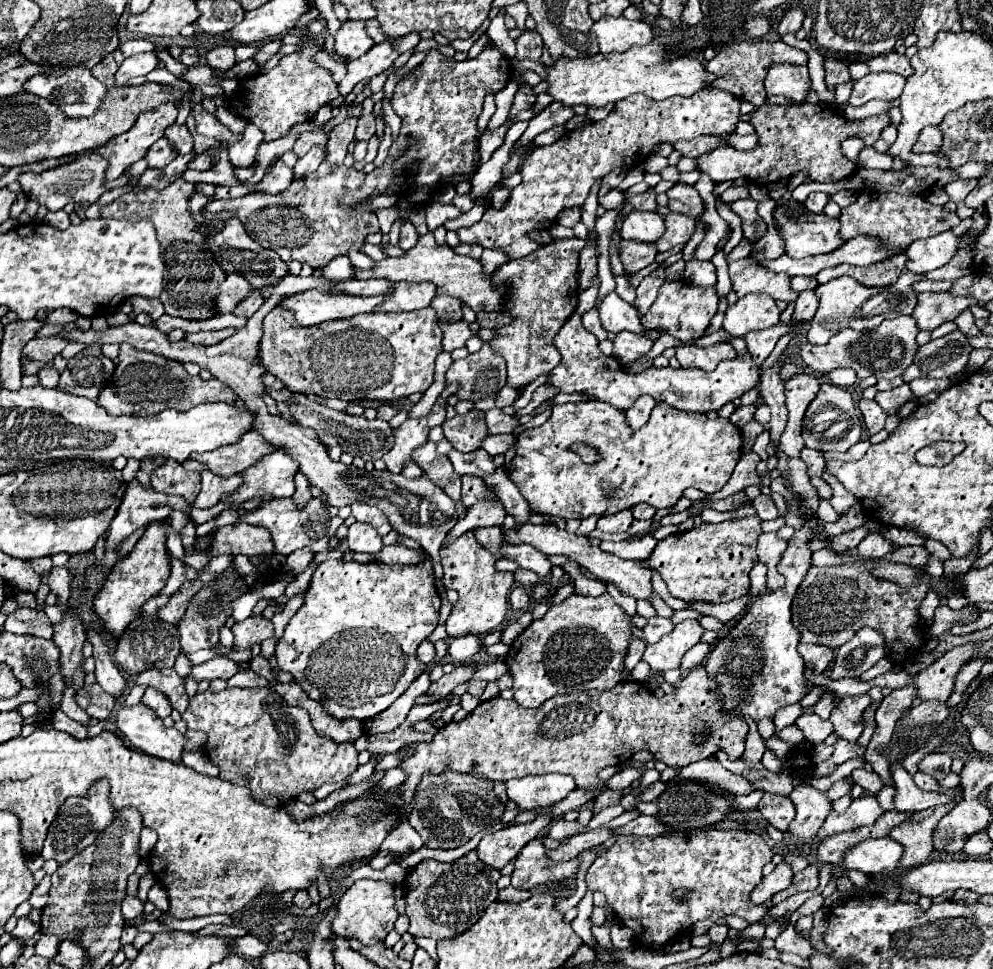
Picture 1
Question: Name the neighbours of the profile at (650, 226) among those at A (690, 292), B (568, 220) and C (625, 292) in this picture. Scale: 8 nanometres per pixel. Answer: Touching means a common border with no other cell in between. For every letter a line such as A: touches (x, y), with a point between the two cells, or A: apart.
A: apart
B: apart
C: apart

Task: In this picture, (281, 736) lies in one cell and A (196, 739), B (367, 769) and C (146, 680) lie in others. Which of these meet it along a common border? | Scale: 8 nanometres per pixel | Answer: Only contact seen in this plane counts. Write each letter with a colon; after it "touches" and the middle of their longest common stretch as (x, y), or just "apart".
A: touches (202, 731)
B: touches (352, 772)
C: touches (186, 708)

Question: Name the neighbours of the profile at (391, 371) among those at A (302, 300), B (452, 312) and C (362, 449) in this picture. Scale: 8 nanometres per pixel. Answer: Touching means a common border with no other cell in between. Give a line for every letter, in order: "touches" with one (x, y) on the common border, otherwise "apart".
A: touches (322, 322)
B: touches (435, 313)
C: touches (300, 391)

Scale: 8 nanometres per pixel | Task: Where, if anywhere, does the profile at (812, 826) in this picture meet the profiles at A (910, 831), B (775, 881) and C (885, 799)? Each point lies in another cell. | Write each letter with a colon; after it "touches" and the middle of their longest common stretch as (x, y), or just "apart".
A: apart
B: apart
C: apart

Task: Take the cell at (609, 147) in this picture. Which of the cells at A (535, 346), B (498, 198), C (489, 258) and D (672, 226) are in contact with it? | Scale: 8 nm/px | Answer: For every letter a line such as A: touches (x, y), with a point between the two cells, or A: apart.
A: touches (523, 255)
B: touches (503, 206)
C: touches (499, 250)
D: apart

